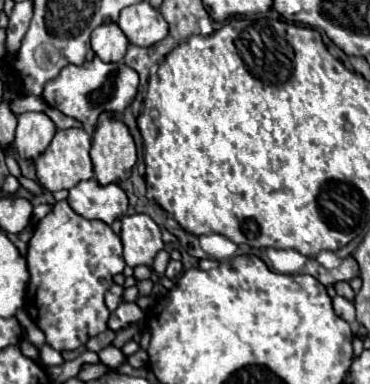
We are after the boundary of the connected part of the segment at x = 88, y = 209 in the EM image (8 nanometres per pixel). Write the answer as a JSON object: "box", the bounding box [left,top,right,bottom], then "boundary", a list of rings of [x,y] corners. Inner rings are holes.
{"box":[68,180,128,224],"boundary":[[[84,180],[70,190],[68,204],[84,218],[98,218],[112,224],[126,214],[128,198],[118,184],[98,186],[96,180]]]}

